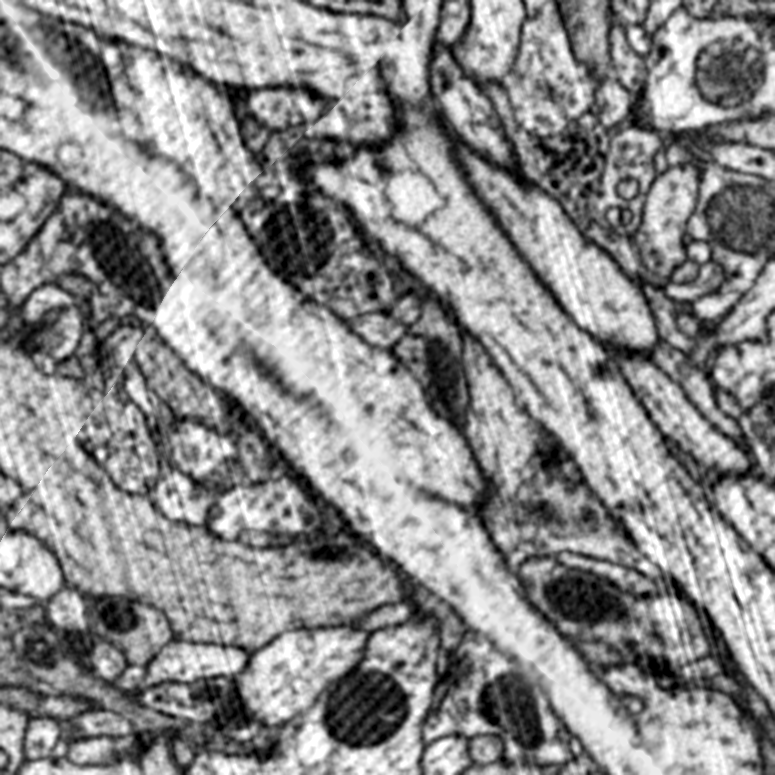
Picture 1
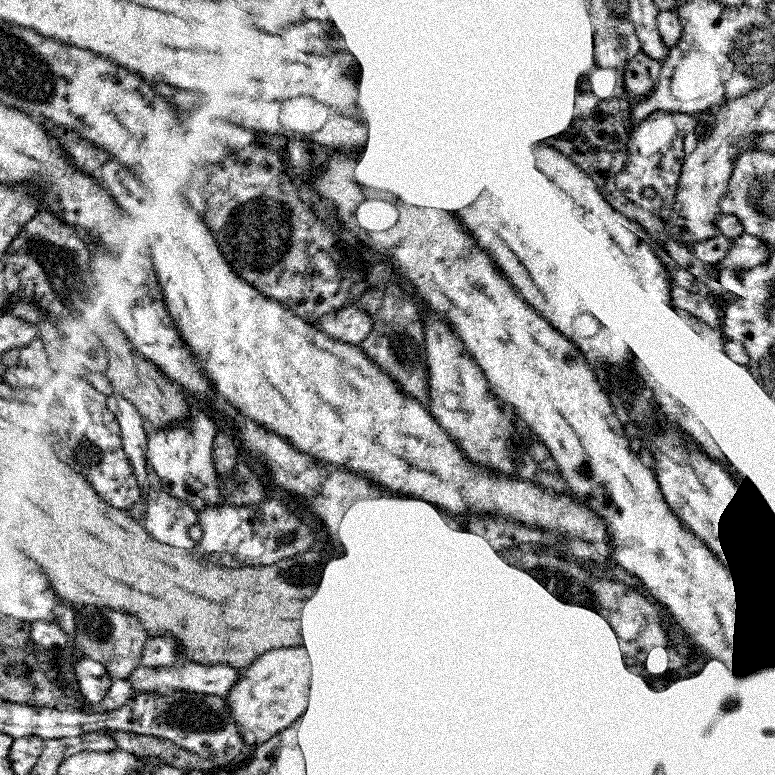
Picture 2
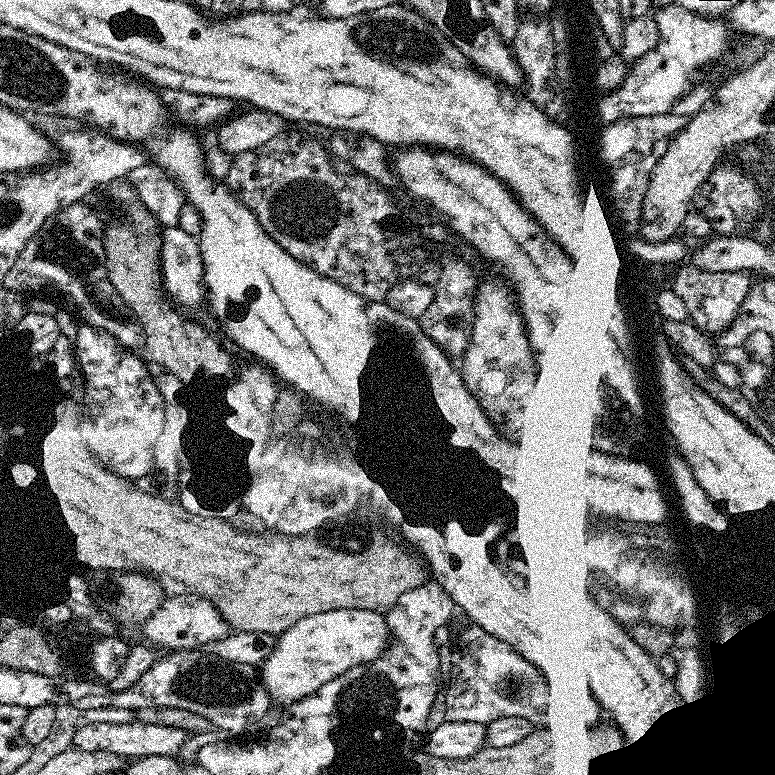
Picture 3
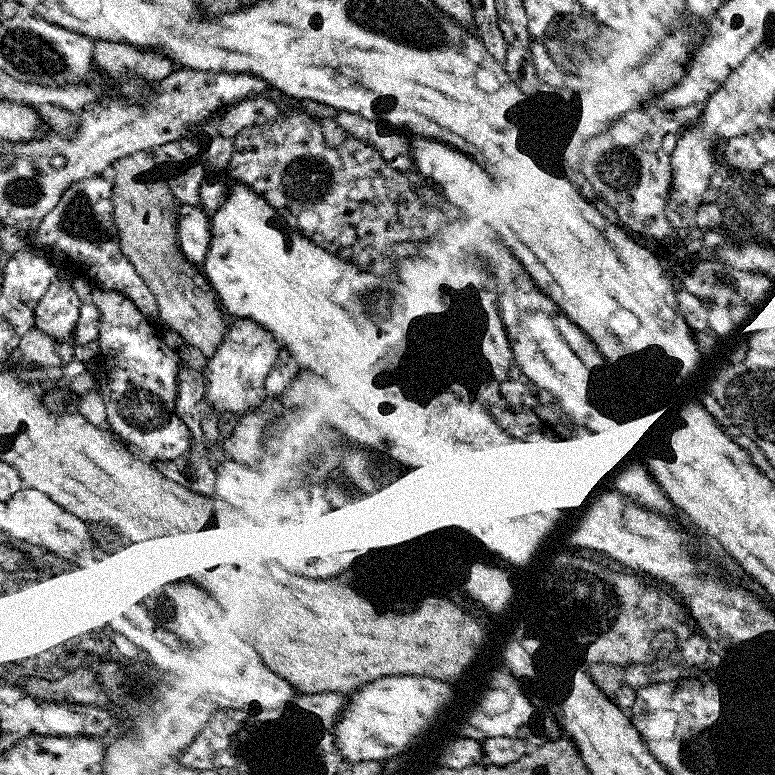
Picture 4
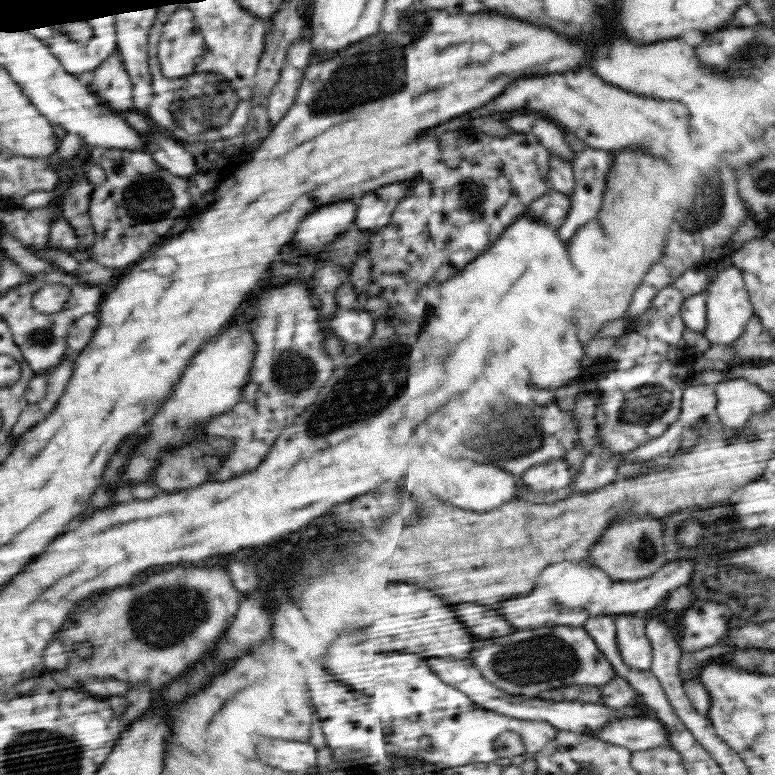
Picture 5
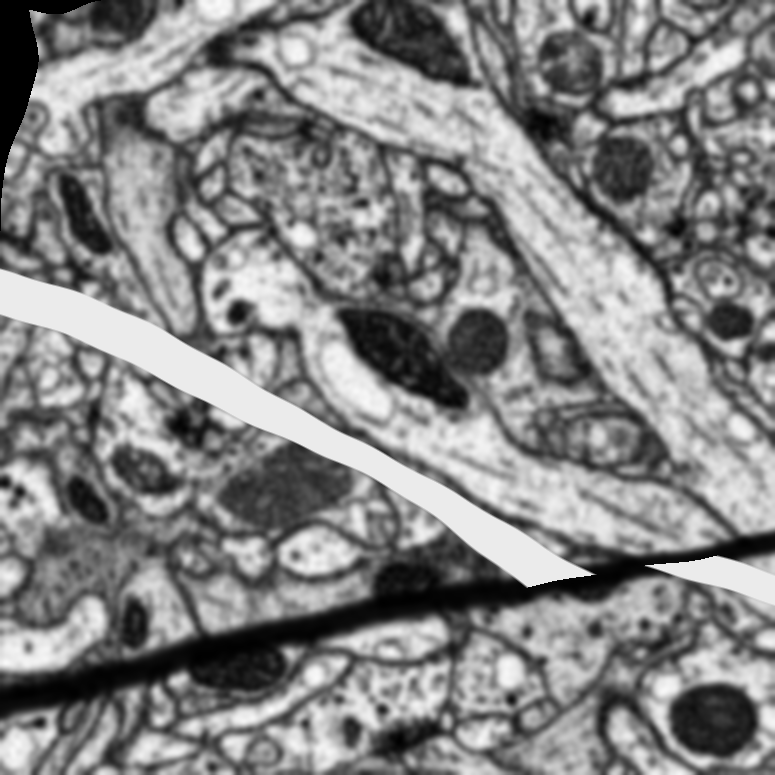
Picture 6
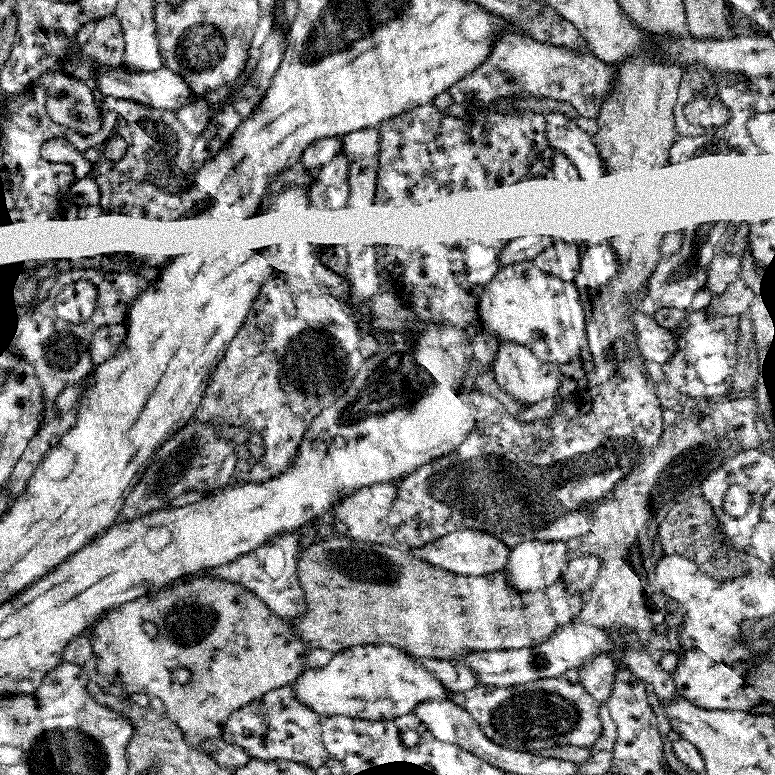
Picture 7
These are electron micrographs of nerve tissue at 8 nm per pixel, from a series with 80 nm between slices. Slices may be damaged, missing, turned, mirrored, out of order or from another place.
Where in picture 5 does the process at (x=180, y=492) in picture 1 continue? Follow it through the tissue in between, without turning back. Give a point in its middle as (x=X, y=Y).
(x=554, y=476)

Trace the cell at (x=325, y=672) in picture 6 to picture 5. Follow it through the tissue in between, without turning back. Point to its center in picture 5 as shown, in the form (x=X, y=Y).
(x=583, y=718)

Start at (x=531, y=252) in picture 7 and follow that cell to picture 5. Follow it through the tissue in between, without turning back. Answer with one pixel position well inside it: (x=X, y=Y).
(x=553, y=209)

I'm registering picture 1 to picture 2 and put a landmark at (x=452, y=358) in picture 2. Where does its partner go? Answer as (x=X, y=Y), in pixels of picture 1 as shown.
(x=483, y=370)

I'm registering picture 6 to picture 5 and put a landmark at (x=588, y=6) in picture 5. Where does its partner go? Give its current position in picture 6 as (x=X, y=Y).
(x=187, y=3)

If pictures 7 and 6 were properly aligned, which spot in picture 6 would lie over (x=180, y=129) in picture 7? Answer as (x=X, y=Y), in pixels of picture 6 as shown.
(x=589, y=151)

